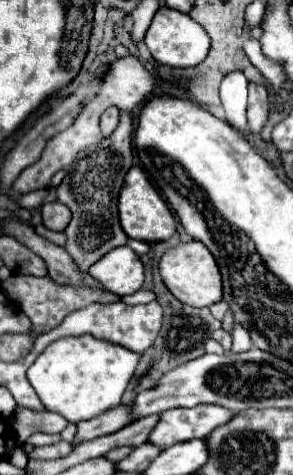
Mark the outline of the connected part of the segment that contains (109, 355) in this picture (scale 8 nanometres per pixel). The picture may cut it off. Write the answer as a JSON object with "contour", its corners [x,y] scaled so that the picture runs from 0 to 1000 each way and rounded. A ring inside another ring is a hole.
{"contour":[[[311,705],[215,709],[174,722],[126,752],[126,760],[92,781],[92,794],[160,865],[215,874],[235,891],[270,891],[317,882],[413,848],[420,823],[454,794],[474,752],[481,747],[413,726],[345,718]]]}

